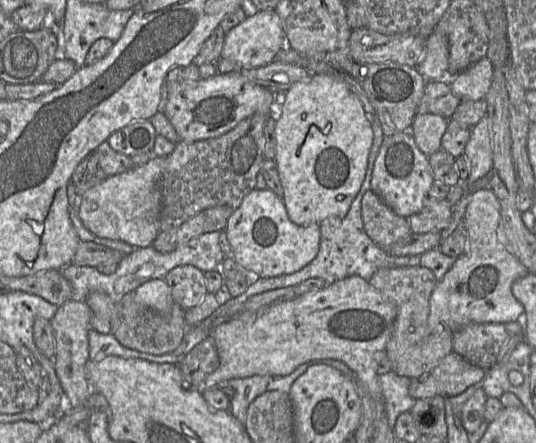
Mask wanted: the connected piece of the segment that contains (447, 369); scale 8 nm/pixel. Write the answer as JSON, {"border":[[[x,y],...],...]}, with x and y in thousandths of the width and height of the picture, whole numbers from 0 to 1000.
{"border":[[[843,792],[802,840],[815,862],[817,889],[851,894],[871,876],[896,869],[905,835]]]}

